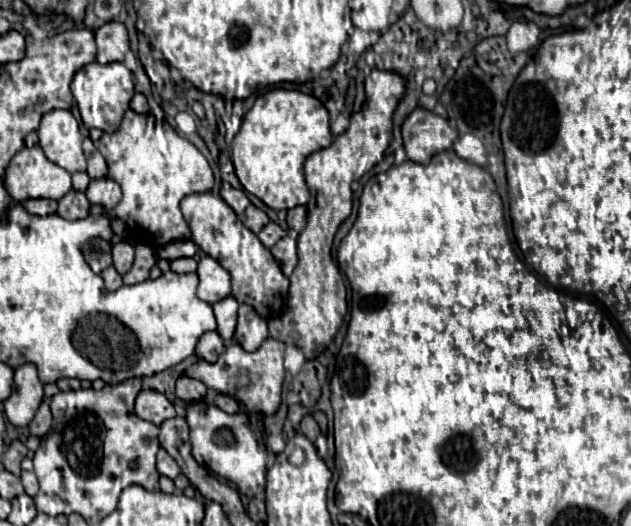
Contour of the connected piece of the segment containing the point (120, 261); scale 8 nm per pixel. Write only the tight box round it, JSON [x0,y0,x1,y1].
[112,242,134,274]

